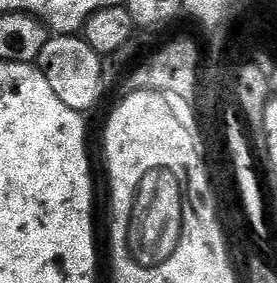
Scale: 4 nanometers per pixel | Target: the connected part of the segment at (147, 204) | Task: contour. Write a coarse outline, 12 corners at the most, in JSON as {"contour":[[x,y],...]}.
{"contour":[[155,175],[137,188],[129,258],[162,263],[182,232],[182,186]]}

